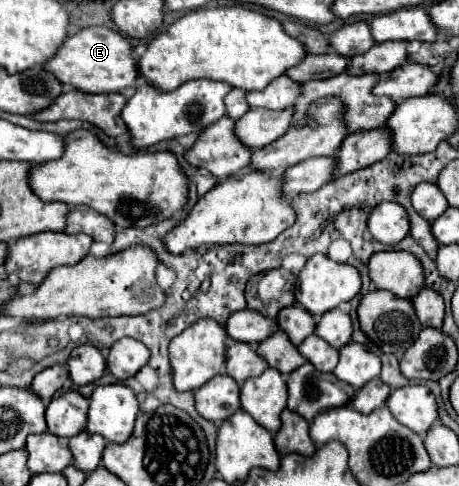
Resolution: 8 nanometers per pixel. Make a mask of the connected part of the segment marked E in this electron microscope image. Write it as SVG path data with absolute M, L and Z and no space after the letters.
M90 26L64 38L60 50L56 50L56 54L44 62L42 68L48 70L48 74L56 74L62 84L70 84L72 88L84 90L86 94L120 92L138 80L136 60L130 56L130 52L132 46L122 34L104 26Z

